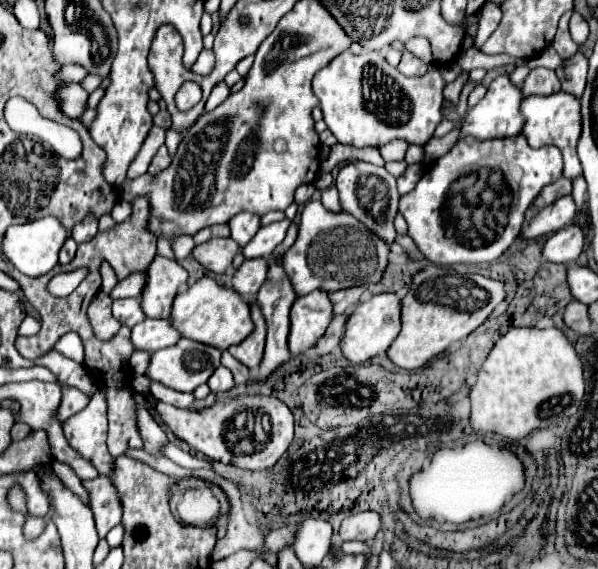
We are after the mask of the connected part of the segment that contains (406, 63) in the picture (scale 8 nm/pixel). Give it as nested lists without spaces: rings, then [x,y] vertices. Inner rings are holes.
[[[395,41],[394,46],[402,51],[402,59],[400,65],[398,65],[398,71],[400,71],[400,73],[404,73],[404,75],[408,75],[408,77],[420,77],[420,75],[424,75],[424,73],[428,71],[426,63],[422,63],[416,55],[412,55],[408,49],[404,48],[402,43]]]

